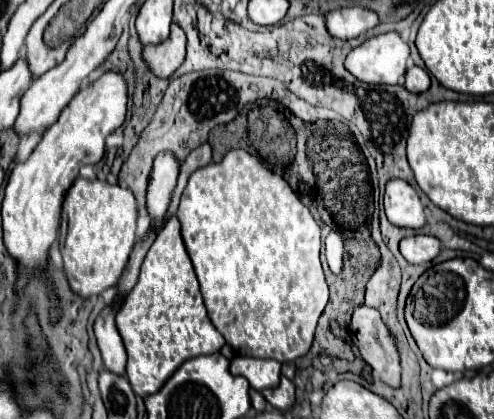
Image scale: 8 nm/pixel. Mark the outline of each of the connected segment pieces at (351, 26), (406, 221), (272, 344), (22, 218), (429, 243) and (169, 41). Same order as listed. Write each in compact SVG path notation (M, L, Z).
M352 6L352 8L338 8L326 14L326 26L328 32L336 38L356 38L360 34L366 34L380 22L378 14L362 8L362 6Z
M390 180L384 194L384 210L394 226L418 230L426 224L424 206L418 192L404 180Z
M234 148L220 162L208 164L190 176L176 216L208 316L232 350L278 362L304 356L312 346L318 318L328 302L328 284L320 264L320 226L302 204L300 194L280 174L266 168L260 158Z
M104 72L98 80L92 84L80 88L72 102L62 110L56 124L52 124L52 130L46 130L38 146L32 150L26 162L16 164L16 168L10 174L4 200L2 200L2 228L4 228L4 244L8 252L16 258L20 266L18 276L18 288L22 288L28 282L28 276L32 270L42 270L42 264L48 260L48 250L58 234L58 222L60 222L60 210L62 200L66 196L66 190L72 186L72 182L78 178L78 170L84 164L98 164L104 156L104 140L110 132L120 128L124 124L128 110L128 82L122 76L122 72Z
M408 236L400 242L400 252L410 264L424 264L432 262L440 252L440 240L434 236Z
M172 24L170 36L164 42L144 46L144 60L160 78L168 78L184 62L184 54L186 34L178 24Z

